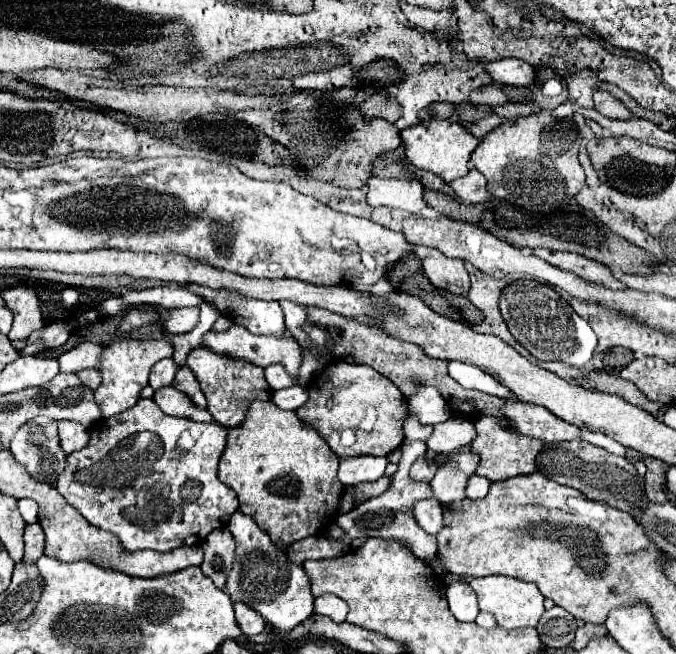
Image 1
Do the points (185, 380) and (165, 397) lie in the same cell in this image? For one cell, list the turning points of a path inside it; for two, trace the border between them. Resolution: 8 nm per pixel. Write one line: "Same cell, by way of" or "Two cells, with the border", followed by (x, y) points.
Two cells, with the border (173, 385), (174, 388), (184, 392), (197, 407), (206, 408)

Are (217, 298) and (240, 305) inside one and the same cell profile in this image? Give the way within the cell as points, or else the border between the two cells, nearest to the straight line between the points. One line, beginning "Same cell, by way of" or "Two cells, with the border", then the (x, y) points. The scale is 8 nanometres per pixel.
Same cell, by way of (228, 299)

